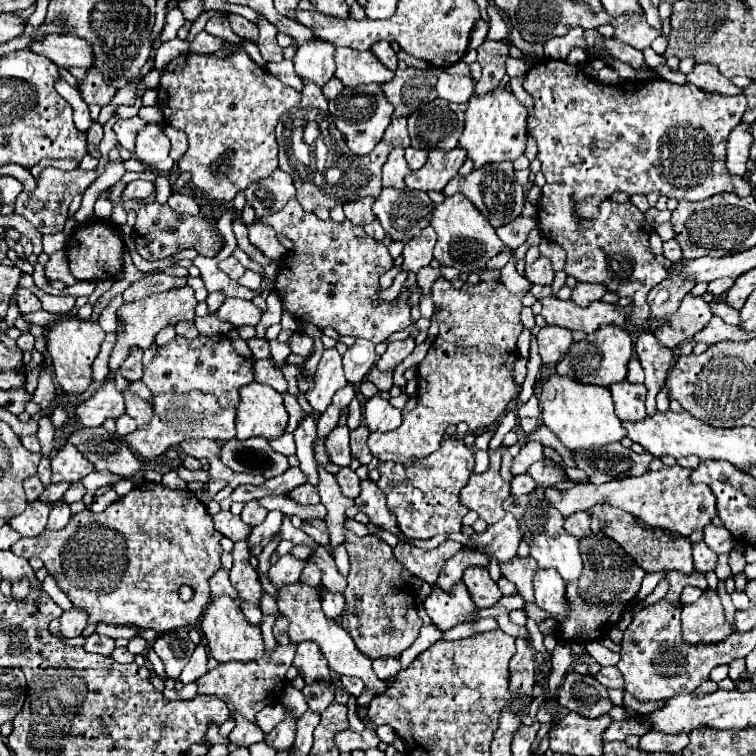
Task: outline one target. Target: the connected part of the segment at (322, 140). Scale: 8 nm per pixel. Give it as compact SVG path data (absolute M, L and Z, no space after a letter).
M306 83L302 89L300 103L280 117L276 125L276 141L280 147L278 167L292 175L296 199L302 203L306 211L314 211L316 205L332 209L336 205L344 205L362 197L376 197L382 189L380 169L386 163L390 149L410 147L407 117L399 117L392 119L382 141L374 147L374 151L368 157L350 155L344 137L338 133L328 113L328 99L316 83Z

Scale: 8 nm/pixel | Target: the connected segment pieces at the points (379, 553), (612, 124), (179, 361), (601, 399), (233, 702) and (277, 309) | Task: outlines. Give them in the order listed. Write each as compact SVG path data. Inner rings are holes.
M346 531L348 541L346 551L350 555L350 573L348 587L344 591L346 607L342 611L342 625L350 633L356 643L356 649L370 657L398 657L402 649L410 647L418 629L422 627L422 619L416 613L416 597L410 583L400 579L402 565L396 561L392 547L376 539L374 535L356 537L352 531Z
M540 59L536 63L532 63L530 71L526 73L524 79L524 89L534 97L536 103L536 113L534 117L528 117L528 131L532 133L532 137L538 143L538 159L542 163L542 173L546 177L546 181L570 181L574 183L574 203L576 203L576 211L582 219L594 219L598 213L598 203L608 199L612 193L616 191L624 191L628 195L648 195L650 191L658 191L664 197L672 197L672 199L686 199L686 201L704 201L716 193L722 191L732 191L738 193L740 197L748 197L752 193L752 187L748 181L740 179L740 177L730 177L730 173L726 173L724 167L724 157L726 157L726 141L728 135L732 131L732 127L736 127L741 122L742 113L746 111L746 95L720 95L720 93L708 93L698 89L692 83L684 83L684 85L674 85L668 83L660 77L650 79L650 81L624 81L618 85L602 85L598 81L592 81L584 75L584 71L580 67L568 65L564 61L554 61L554 59Z
M176 335L168 345L158 347L154 359L146 365L142 381L152 391L158 393L188 393L202 391L218 397L220 405L238 407L240 387L254 381L252 377L252 359L236 353L228 335L198 335L196 339L186 339Z
M550 375L550 379L542 385L540 393L542 407L542 423L558 435L558 439L570 449L590 449L614 441L622 441L626 437L622 429L622 421L614 413L612 397L608 387L584 385L564 375Z
M276 645L272 651L264 651L264 655L256 661L246 661L246 663L220 663L218 667L210 669L204 677L200 677L198 683L198 693L200 695L216 695L226 701L230 711L244 715L246 719L254 721L256 713L264 709L266 705L278 703L280 693L286 685L286 671L292 665L296 653L296 645Z
M272 291L272 293L268 295L266 303L268 303L268 311L263 313L262 319L260 319L258 327L256 327L256 337L258 337L258 339L266 339L266 329L280 322L282 318L282 301L280 301L280 297L276 291Z

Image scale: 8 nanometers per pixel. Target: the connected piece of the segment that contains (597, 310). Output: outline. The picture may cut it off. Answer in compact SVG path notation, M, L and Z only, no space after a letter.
M544 297L542 303L542 317L548 325L558 325L564 329L578 329L584 333L594 333L602 323L614 323L624 327L630 307L618 309L616 305L608 305L604 301L596 301L588 307L574 305L574 301L560 301L556 297Z

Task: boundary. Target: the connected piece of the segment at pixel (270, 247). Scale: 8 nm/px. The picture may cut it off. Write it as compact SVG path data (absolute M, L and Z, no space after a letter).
M258 219L252 225L248 225L248 239L270 259L278 261L286 253L286 249L276 239L276 231Z

